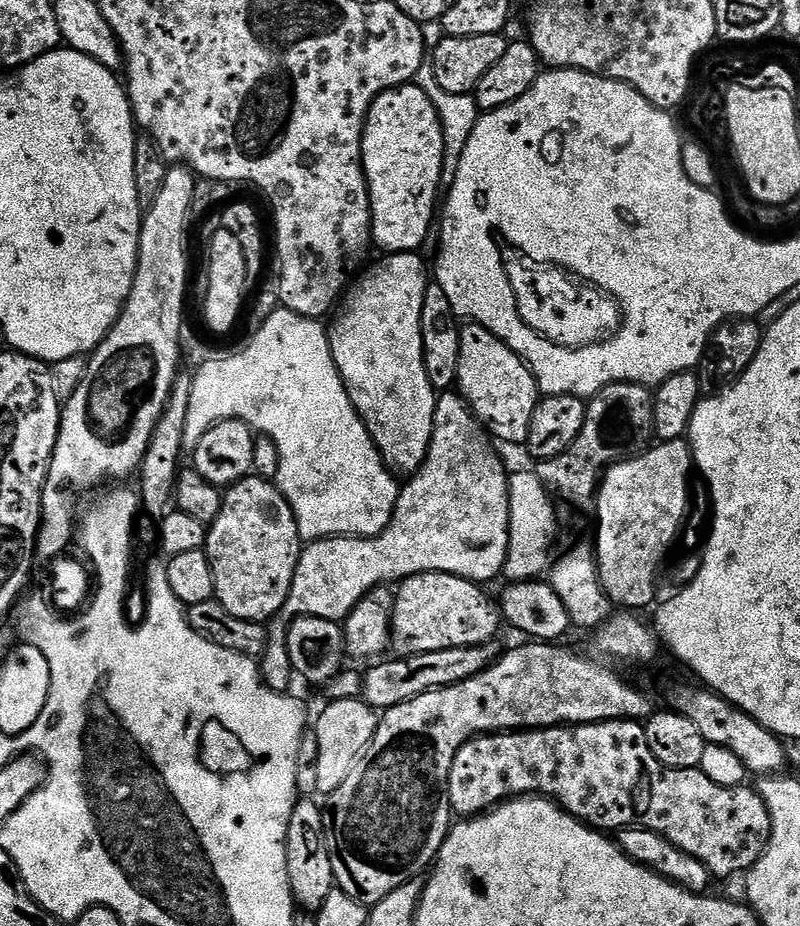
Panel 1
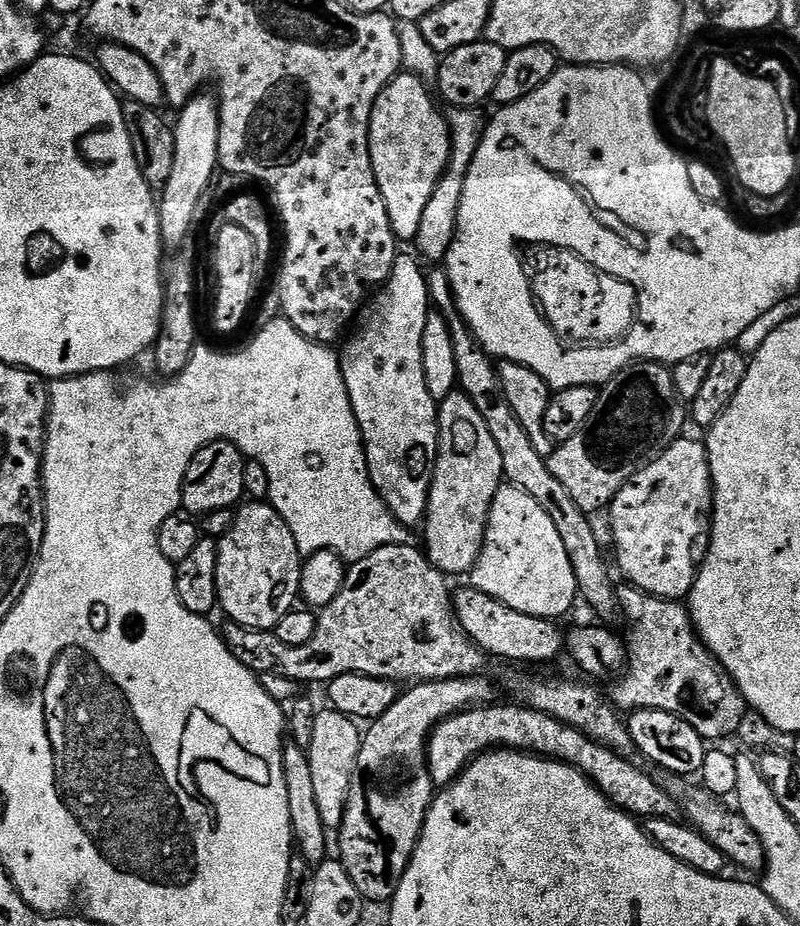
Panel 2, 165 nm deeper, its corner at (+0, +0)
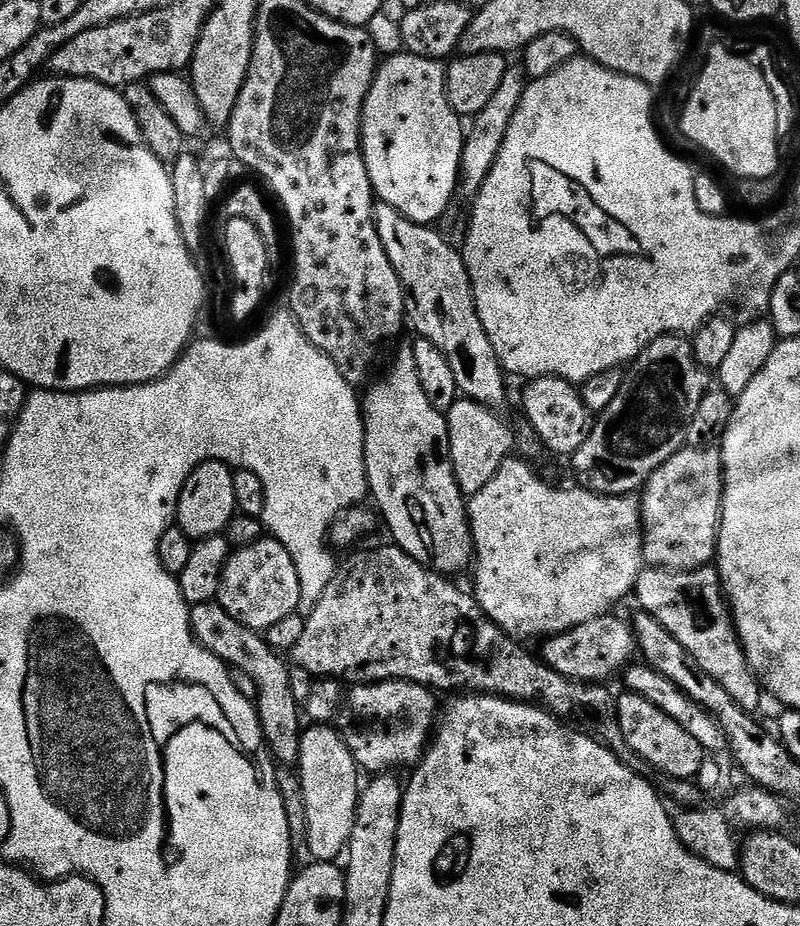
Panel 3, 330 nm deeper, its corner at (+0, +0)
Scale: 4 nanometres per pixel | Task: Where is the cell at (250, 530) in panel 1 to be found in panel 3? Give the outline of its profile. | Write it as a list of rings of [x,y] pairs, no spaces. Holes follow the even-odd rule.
[[[262,538],[245,548],[237,548],[231,553],[220,579],[218,603],[242,626],[263,633],[274,622],[297,615],[301,607],[298,570],[294,570],[294,558],[286,551],[282,542]]]

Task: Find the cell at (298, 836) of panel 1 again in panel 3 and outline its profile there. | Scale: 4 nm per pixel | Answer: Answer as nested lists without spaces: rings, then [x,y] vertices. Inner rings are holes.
[[[216,600],[191,605],[188,617],[192,632],[202,647],[223,660],[229,669],[237,668],[250,674],[250,678],[257,683],[258,698],[254,701],[256,713],[273,761],[284,766],[299,765],[302,705],[294,698],[294,690],[290,690],[289,661],[281,653],[275,652],[261,633],[230,618],[230,614],[226,614],[224,607]]]

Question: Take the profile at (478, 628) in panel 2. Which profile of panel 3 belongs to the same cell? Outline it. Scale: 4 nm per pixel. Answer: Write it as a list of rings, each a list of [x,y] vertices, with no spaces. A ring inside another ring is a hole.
[[[605,614],[598,618],[590,618],[590,622],[582,622],[582,626],[574,626],[557,636],[547,637],[543,641],[543,663],[549,664],[558,674],[562,674],[568,680],[580,680],[584,684],[599,684],[608,682],[612,675],[623,673],[629,664],[633,663],[637,655],[636,636],[632,632],[632,625],[627,619],[619,620],[616,614]]]

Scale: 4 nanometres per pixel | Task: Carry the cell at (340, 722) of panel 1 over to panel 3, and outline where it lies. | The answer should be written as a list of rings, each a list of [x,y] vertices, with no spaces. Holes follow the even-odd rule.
[[[312,724],[301,731],[298,775],[302,794],[305,796],[308,827],[306,852],[312,855],[309,857],[316,862],[339,861],[345,855],[350,834],[354,830],[362,772],[357,768],[355,758],[335,727]]]

